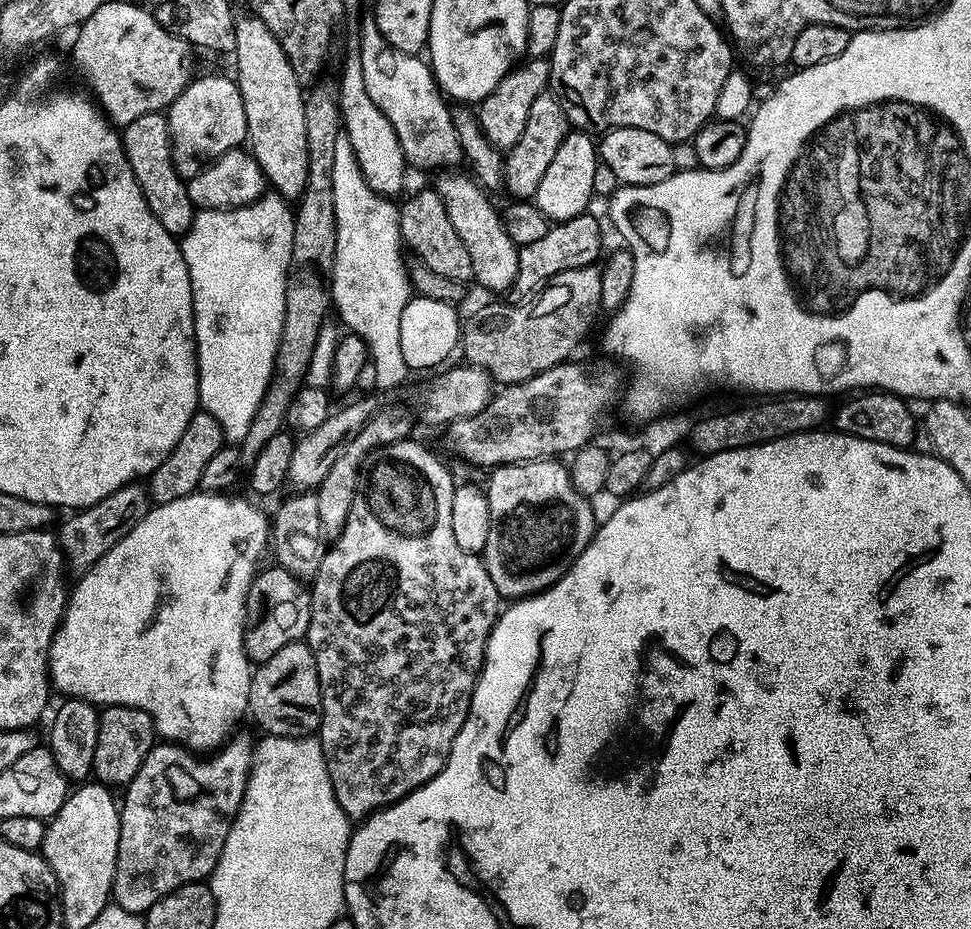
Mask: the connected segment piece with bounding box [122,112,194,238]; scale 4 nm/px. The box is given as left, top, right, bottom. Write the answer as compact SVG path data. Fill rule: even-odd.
M147 112L140 118L134 118L129 124L123 125L122 139L124 153L130 162L130 170L134 170L134 178L142 190L148 203L150 214L166 226L173 236L183 237L193 215L194 205L188 197L187 183L176 173L176 164L172 161L174 149L168 134L168 118L164 112Z

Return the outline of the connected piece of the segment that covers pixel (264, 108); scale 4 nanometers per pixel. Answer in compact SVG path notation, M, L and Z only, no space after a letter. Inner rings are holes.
M251 14L237 15L235 19L234 79L246 110L247 147L258 162L271 191L285 201L299 201L308 177L305 93L302 88L300 92L301 77L290 66L278 38L270 34L266 22Z

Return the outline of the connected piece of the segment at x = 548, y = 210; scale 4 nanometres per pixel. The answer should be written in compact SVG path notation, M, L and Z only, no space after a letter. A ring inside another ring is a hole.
M569 130L558 146L558 154L554 154L554 162L550 162L546 174L542 174L542 182L538 182L538 190L534 197L538 210L542 210L548 221L569 220L589 211L588 203L594 200L592 187L597 163L597 141L589 133Z

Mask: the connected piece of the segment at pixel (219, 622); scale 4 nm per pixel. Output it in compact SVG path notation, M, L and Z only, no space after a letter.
M197 490L174 502L156 504L137 522L134 530L130 530L130 534L123 536L95 566L83 573L73 588L71 585L64 605L64 617L60 620L60 628L54 634L48 651L48 674L55 691L57 688L58 691L65 692L65 697L89 700L97 706L121 704L140 708L155 720L157 733L165 741L179 742L196 754L208 754L219 749L233 735L237 727L235 724L248 712L254 664L244 649L244 630L248 616L246 598L261 563L260 555L266 552L270 544L270 520L267 515L264 517L264 512L258 505L232 495Z

